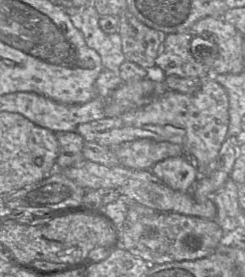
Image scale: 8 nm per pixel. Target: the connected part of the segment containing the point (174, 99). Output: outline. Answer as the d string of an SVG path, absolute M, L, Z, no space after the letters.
M214 76L200 79L200 86L200 90L195 94L167 90L142 108L112 118L79 124L75 132L86 142L94 142L102 146L117 146L144 138L177 144L195 162L199 176L207 174L227 138L229 99L225 88L215 80Z

